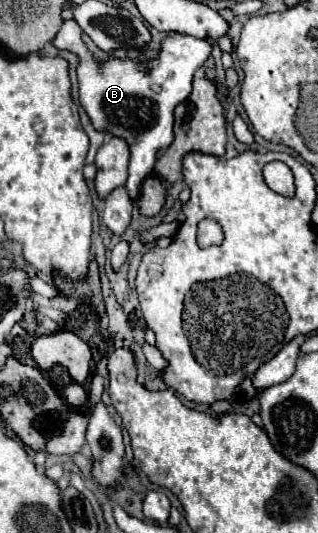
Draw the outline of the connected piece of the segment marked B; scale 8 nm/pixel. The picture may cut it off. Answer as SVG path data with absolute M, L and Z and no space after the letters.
M65 20L53 44L57 48L67 48L77 52L81 64L77 68L79 78L79 100L89 114L97 130L107 130L113 136L121 136L131 150L129 160L129 180L127 190L135 200L141 182L153 172L157 150L167 148L173 138L173 110L191 94L191 78L199 66L211 56L213 42L209 38L195 38L189 34L169 34L163 40L161 56L149 64L135 64L131 60L107 60L99 66L93 54L87 50L79 24L75 20Z

